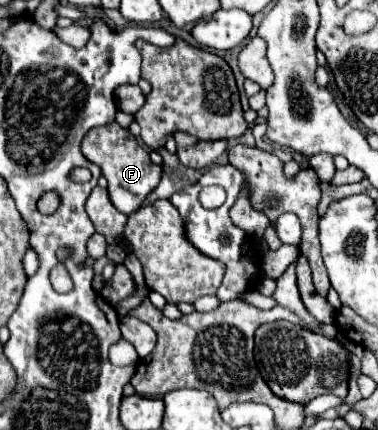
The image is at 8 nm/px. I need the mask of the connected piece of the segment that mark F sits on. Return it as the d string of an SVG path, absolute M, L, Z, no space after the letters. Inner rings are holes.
M112 122L108 126L100 126L100 128L92 128L82 142L82 154L98 164L102 168L102 174L108 180L108 194L112 204L124 212L130 214L132 210L138 210L142 206L142 202L146 200L146 196L160 184L162 180L162 166L152 164L148 152L136 142L136 138L132 136L130 130L122 128L120 124Z

